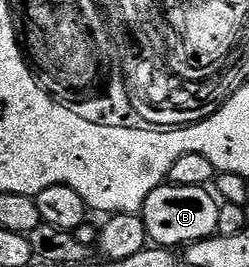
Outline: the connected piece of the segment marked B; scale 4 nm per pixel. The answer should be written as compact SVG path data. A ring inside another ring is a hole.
M163 184L150 193L148 200L144 200L140 217L146 229L147 239L153 245L185 248L192 242L217 235L216 220L220 216L219 205L219 199L207 187L188 188Z

